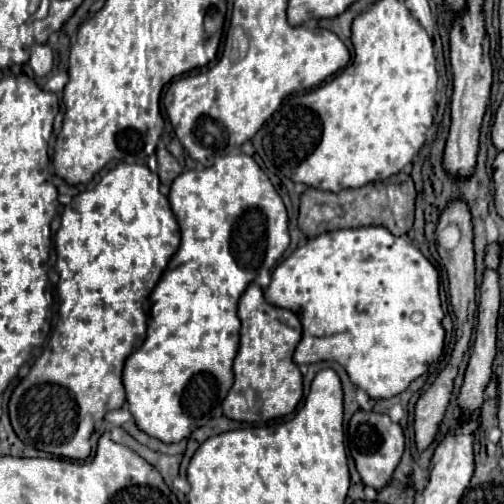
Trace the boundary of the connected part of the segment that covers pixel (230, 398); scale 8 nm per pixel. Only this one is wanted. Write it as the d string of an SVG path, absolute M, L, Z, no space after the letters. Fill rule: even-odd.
M249 283L239 299L239 319L241 319L241 341L239 351L233 361L235 381L223 401L223 413L229 419L245 423L267 423L291 415L303 397L301 371L293 363L293 351L301 339L301 321L289 311L275 307L265 301L263 289L257 283ZM253 389L257 403L249 403L245 391Z

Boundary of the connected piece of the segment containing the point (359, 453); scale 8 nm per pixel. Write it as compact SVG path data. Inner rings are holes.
M355 411L353 417L349 419L349 429L347 429L347 443L351 449L351 457L355 459L357 471L363 479L365 485L373 489L383 489L387 481L391 479L403 449L405 449L405 437L403 429L399 423L393 423L387 413L375 413L375 411Z

